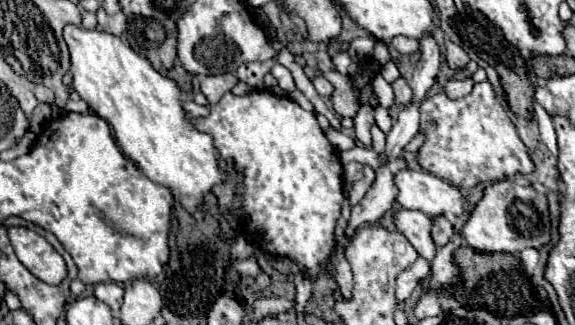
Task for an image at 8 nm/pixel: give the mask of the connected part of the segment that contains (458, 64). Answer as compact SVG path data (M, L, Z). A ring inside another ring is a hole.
M445 40L445 48L447 48L447 54L445 54L445 58L447 58L449 66L451 66L455 72L457 72L457 70L463 70L463 68L465 68L465 64L469 62L469 56L467 56L467 52L465 52L461 46L453 44L451 40Z

